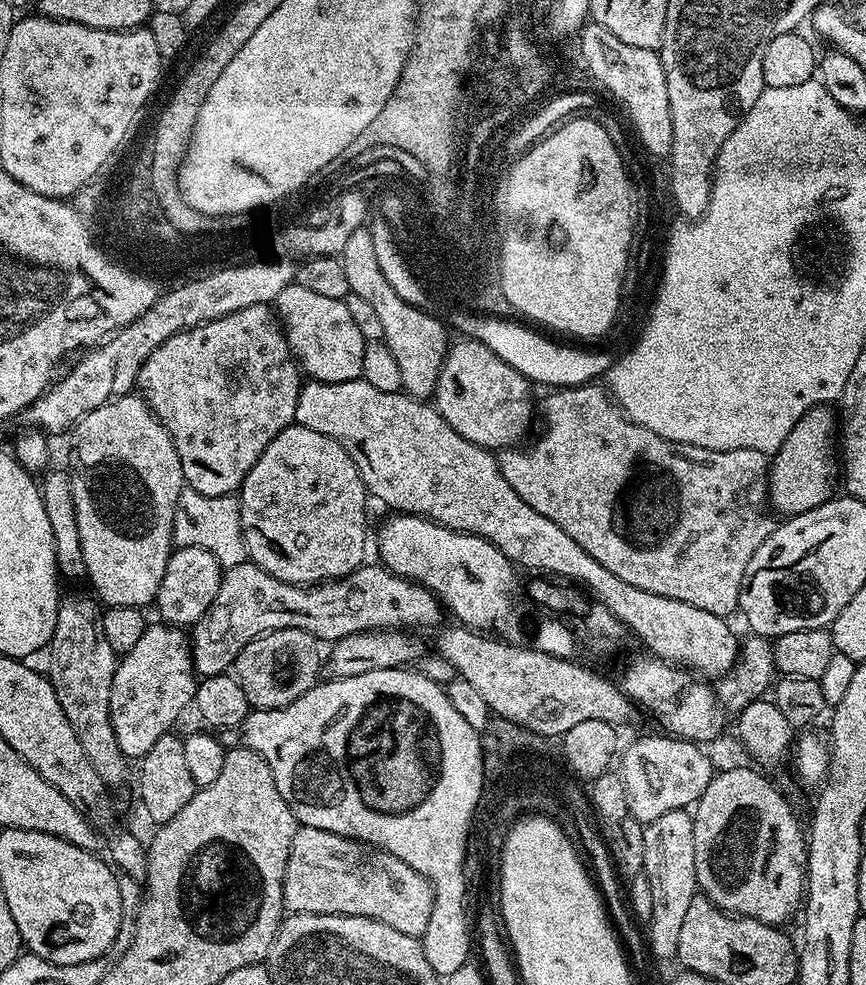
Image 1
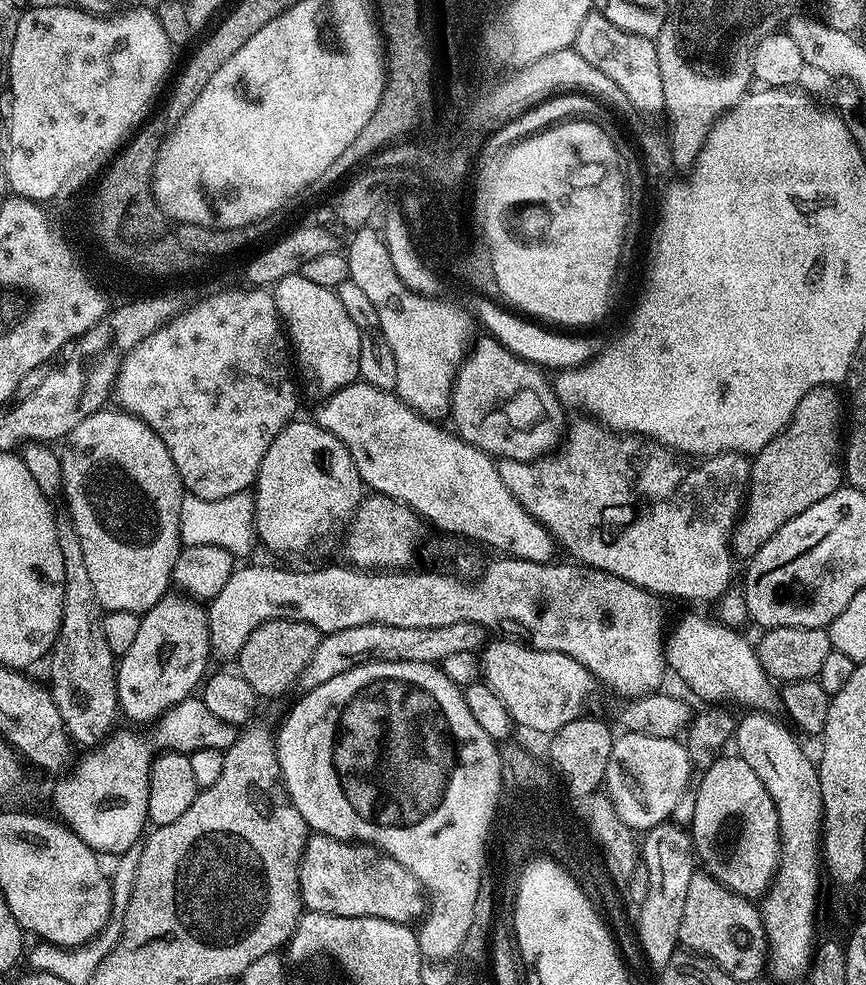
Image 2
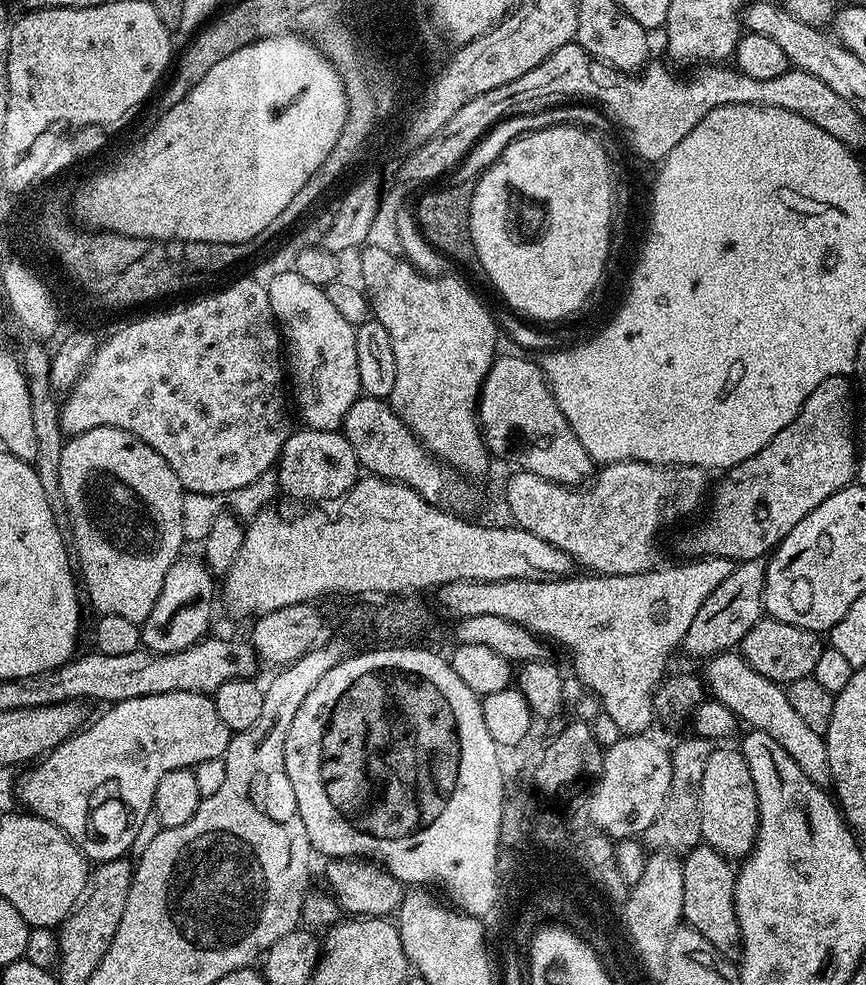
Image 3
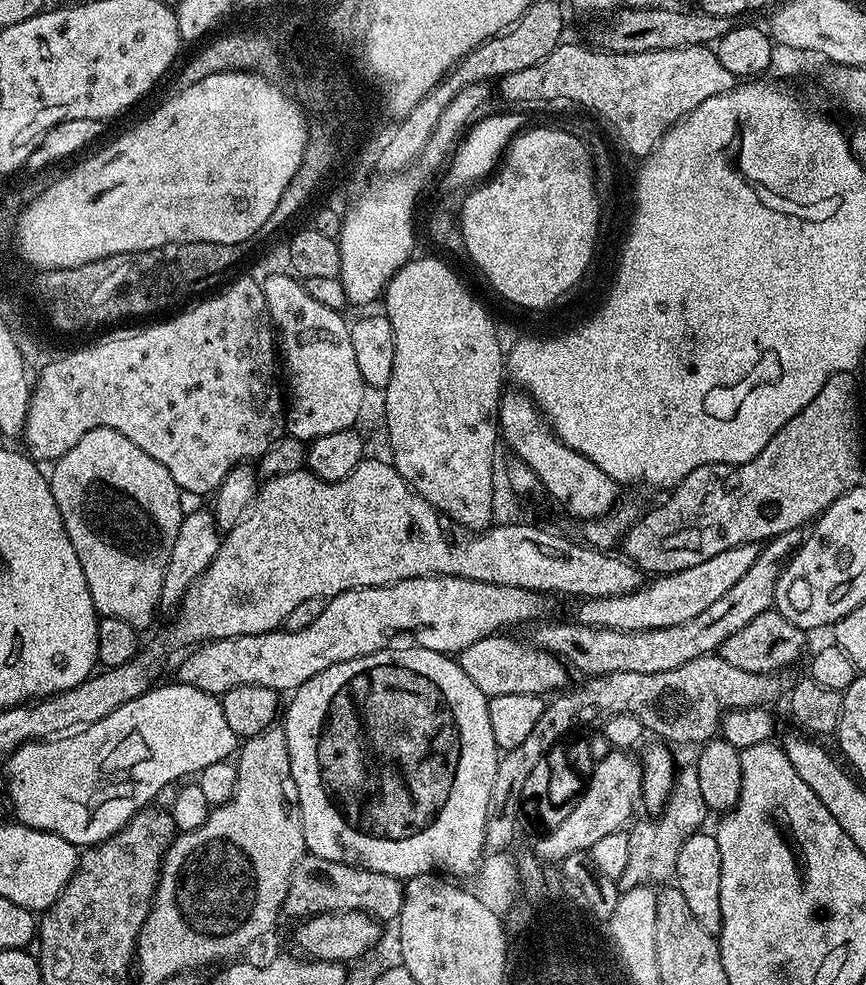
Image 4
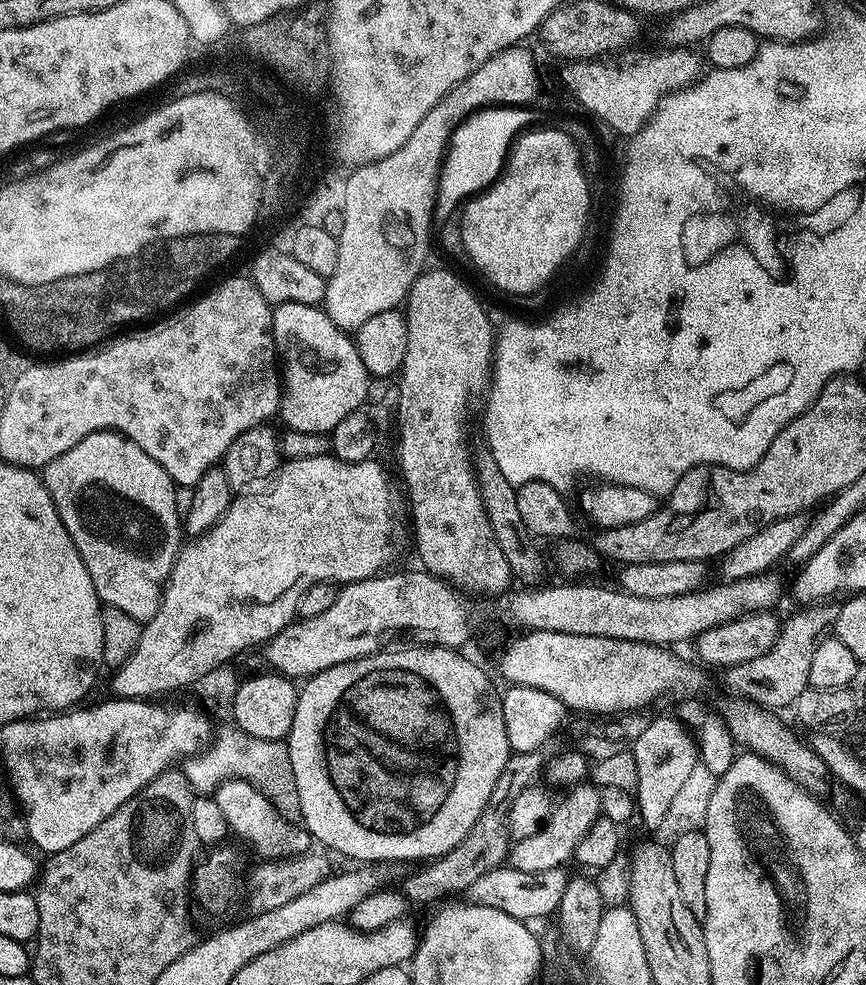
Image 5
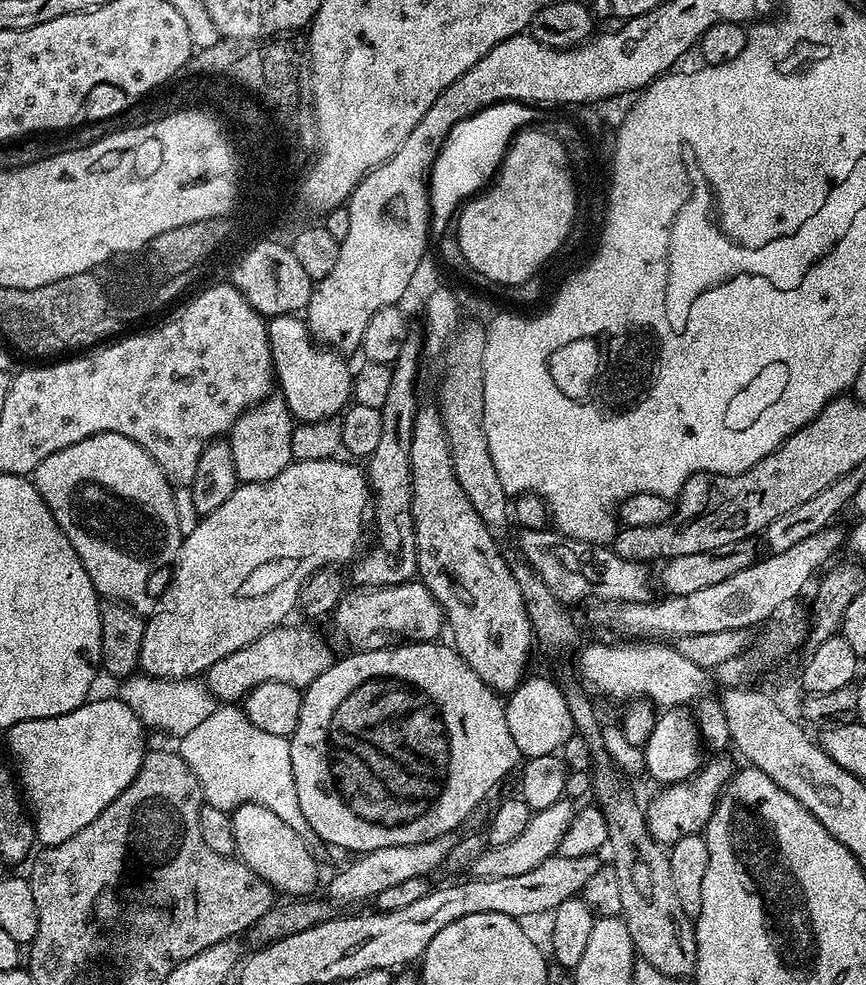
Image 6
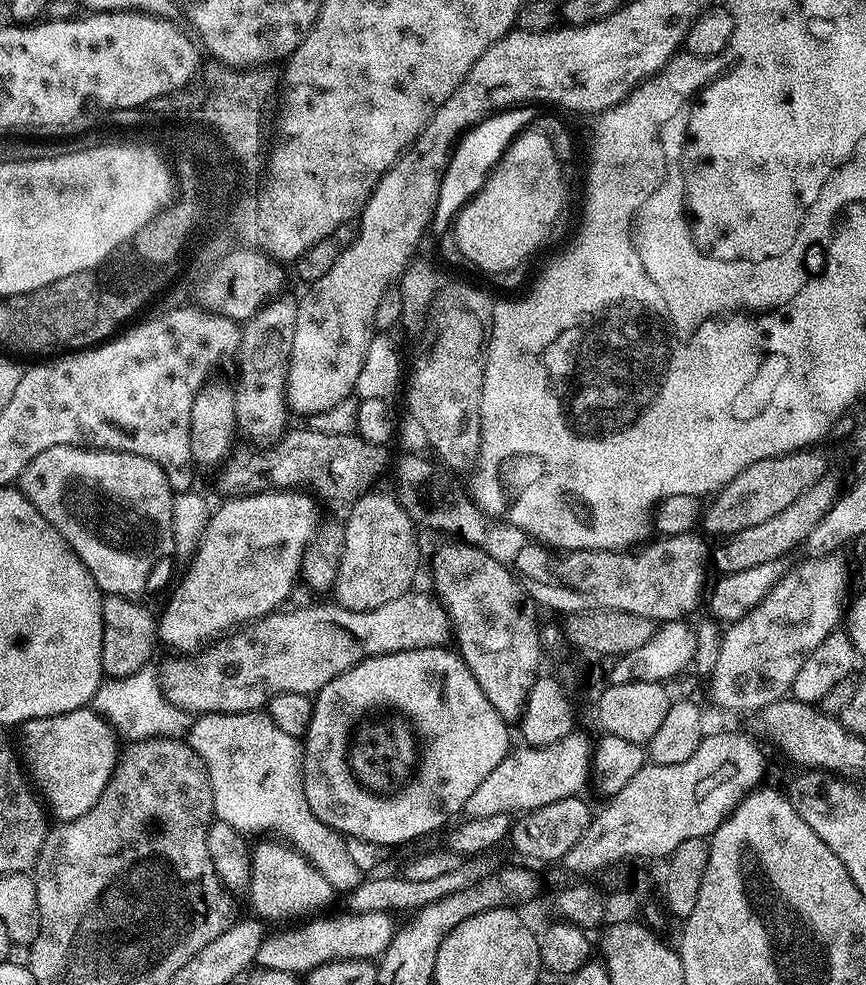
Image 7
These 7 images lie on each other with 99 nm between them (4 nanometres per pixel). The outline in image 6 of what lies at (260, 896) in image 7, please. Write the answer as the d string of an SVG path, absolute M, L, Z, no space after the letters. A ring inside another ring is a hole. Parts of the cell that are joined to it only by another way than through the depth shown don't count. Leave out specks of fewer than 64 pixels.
M243 802L231 813L234 826L237 857L254 870L265 882L280 893L290 896L308 896L318 880L318 866L310 852L308 840L294 831L274 814L258 803Z

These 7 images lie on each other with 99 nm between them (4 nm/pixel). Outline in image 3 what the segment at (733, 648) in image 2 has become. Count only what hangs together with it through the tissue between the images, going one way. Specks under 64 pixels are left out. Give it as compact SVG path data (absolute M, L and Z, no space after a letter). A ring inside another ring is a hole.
M729 650L719 652L707 661L708 678L706 688L719 703L724 703L739 718L749 725L749 729L770 734L794 762L802 769L802 774L810 778L810 782L819 788L827 789L832 783L830 774L830 754L826 750L824 736L819 732L810 730L808 723L790 706L787 691L781 685L774 683L770 678L758 674L753 668L748 667L739 651Z

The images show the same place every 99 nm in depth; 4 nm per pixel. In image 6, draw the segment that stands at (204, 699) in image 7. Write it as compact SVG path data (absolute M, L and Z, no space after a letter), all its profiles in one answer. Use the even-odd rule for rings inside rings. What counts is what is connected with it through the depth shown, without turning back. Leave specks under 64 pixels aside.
M272 628L254 642L226 654L222 662L214 662L206 673L206 685L220 702L240 702L262 682L286 682L298 689L305 689L334 662L328 644L312 636L308 628Z

